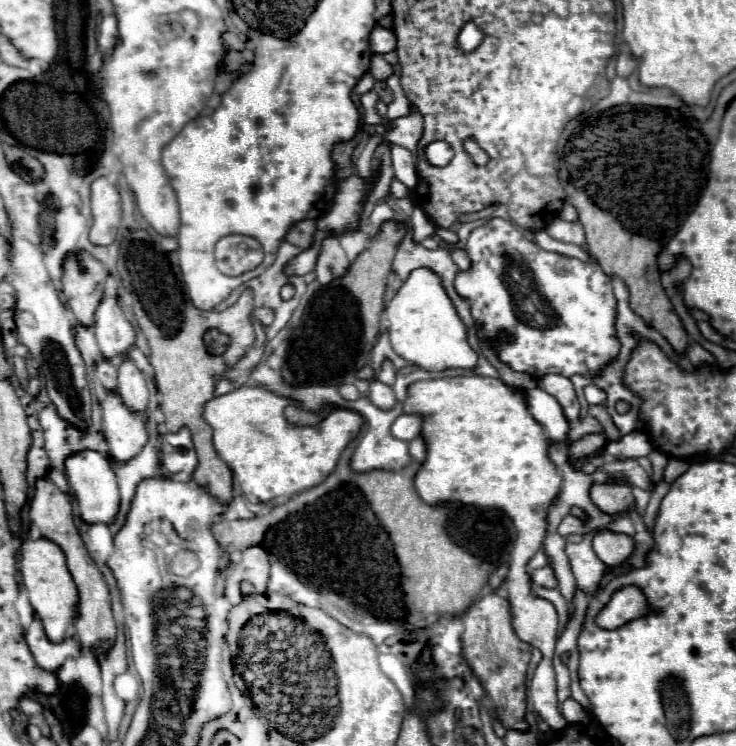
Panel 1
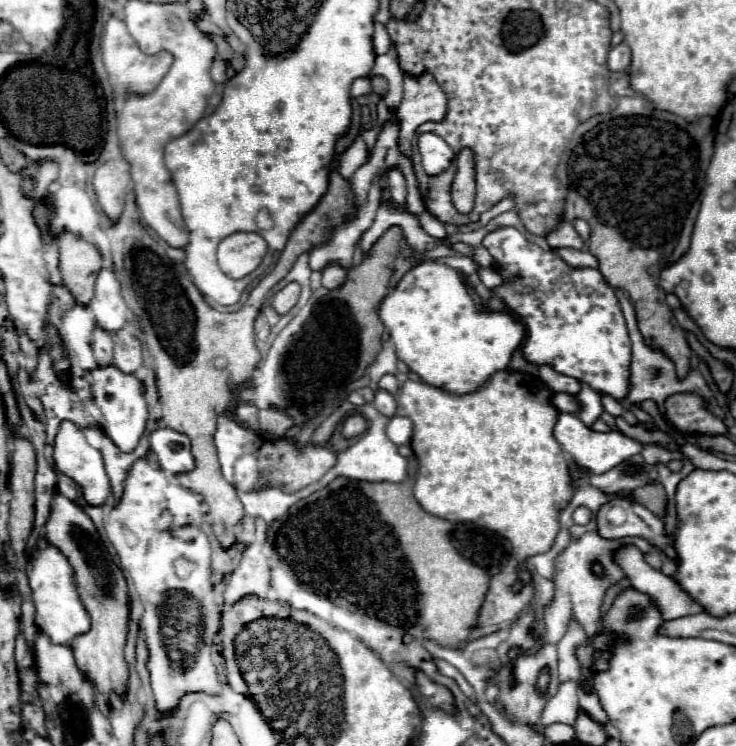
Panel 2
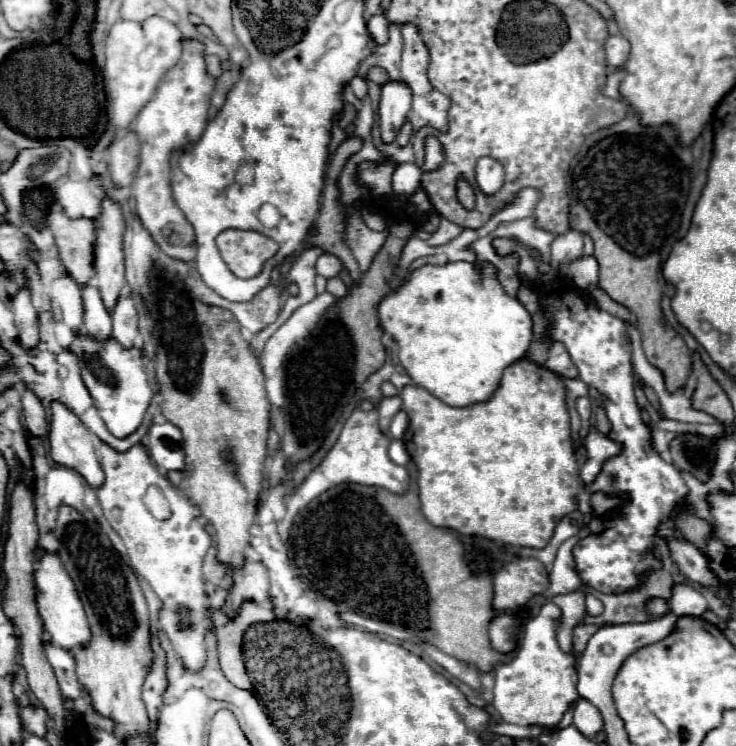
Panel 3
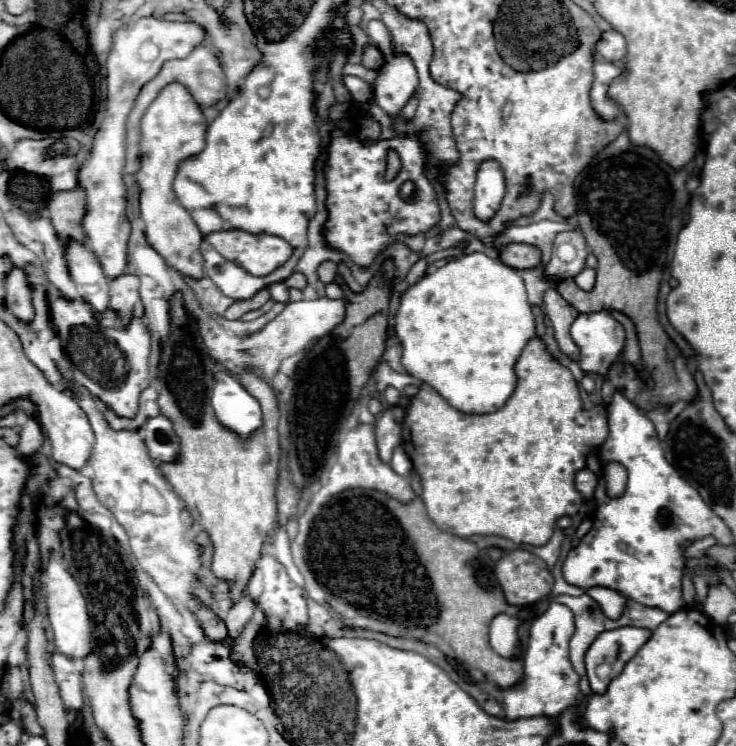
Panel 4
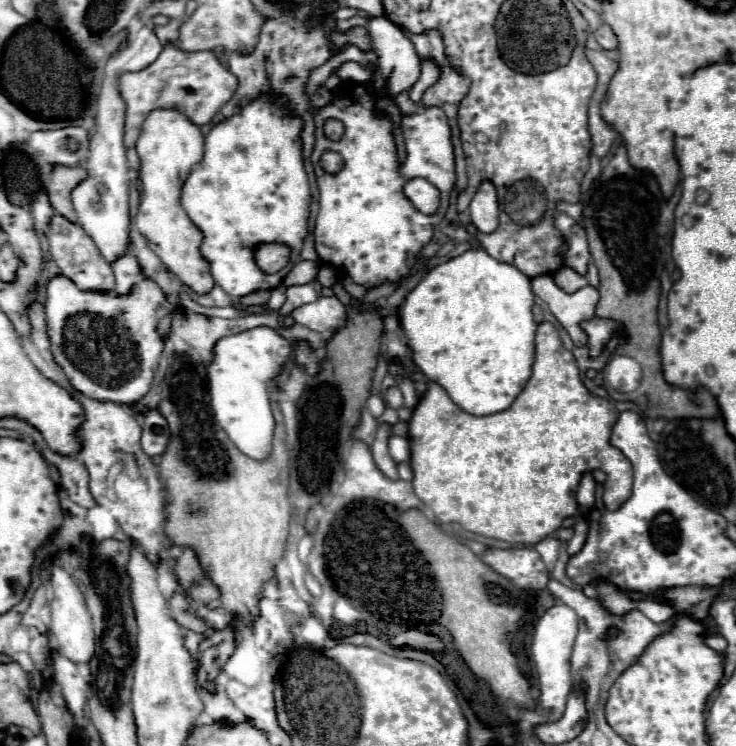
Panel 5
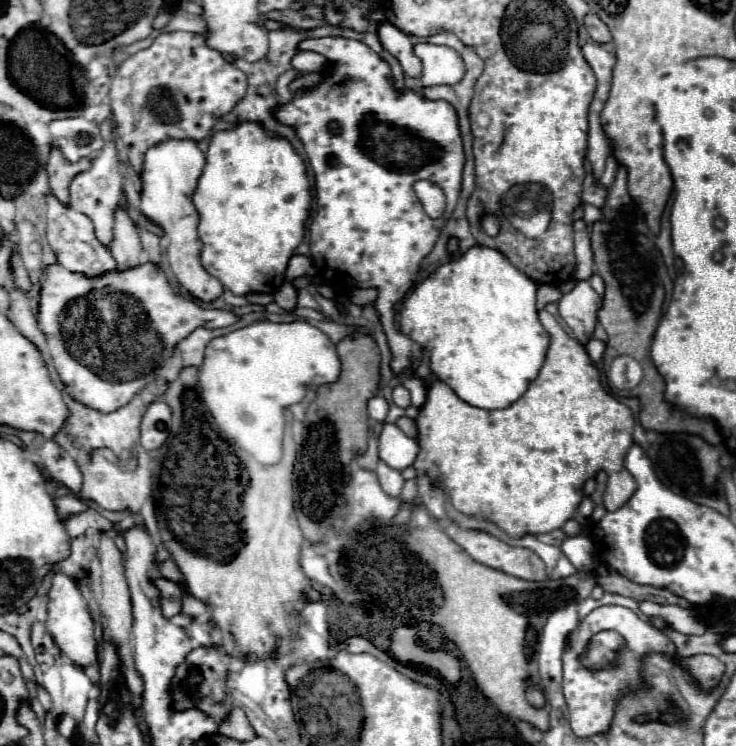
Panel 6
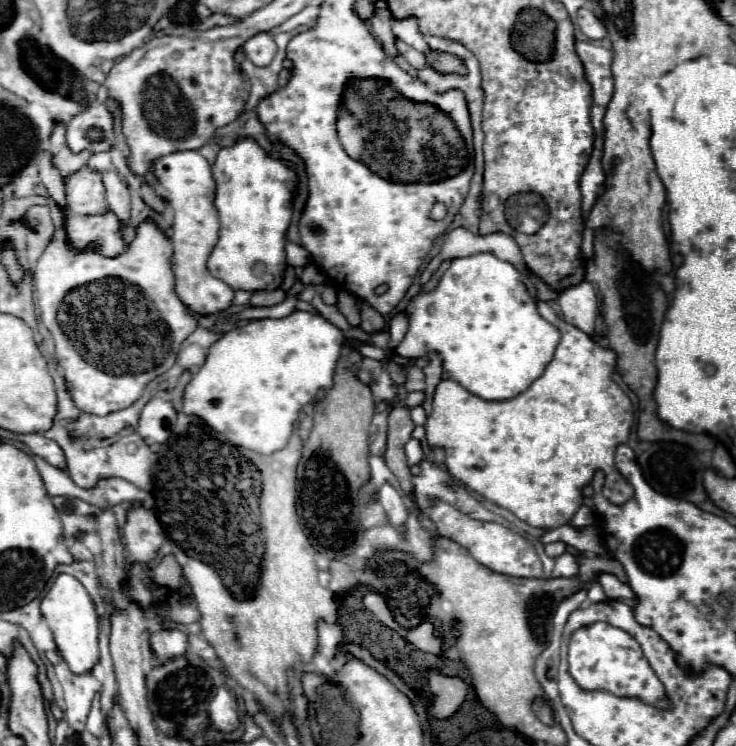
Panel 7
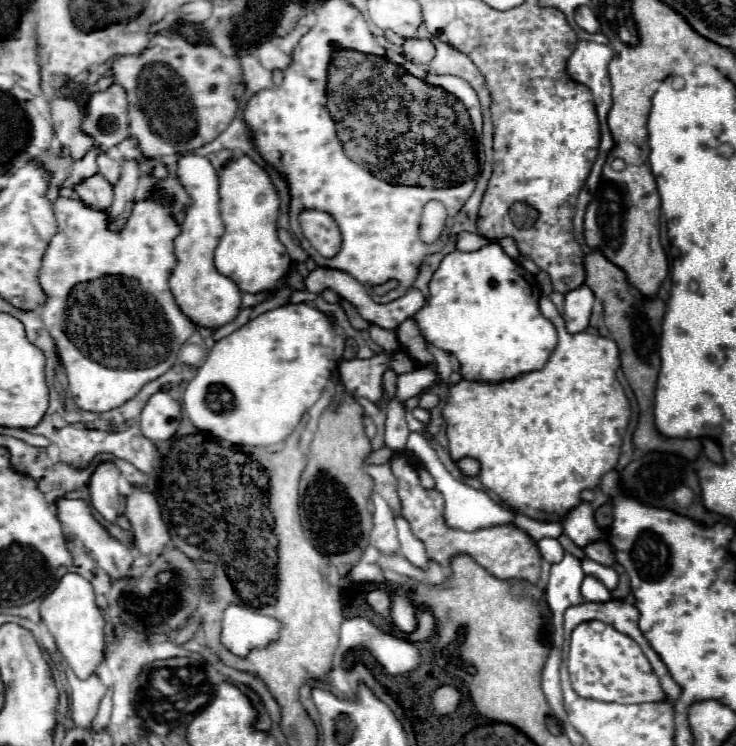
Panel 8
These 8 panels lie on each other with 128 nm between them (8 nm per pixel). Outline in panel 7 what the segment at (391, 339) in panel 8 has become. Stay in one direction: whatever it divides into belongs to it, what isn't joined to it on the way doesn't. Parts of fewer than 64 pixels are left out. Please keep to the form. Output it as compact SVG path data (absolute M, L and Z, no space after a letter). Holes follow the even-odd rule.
M360 302L360 314L362 314L362 324L360 328L368 334L376 334L376 332L382 332L384 330L384 318L380 312L376 312L370 304L366 302Z

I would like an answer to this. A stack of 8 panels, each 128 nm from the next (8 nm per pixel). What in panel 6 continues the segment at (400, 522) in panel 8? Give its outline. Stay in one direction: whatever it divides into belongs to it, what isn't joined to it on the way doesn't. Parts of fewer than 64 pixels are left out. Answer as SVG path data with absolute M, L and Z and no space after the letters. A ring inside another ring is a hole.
M380 462L378 468L376 468L376 476L378 476L378 480L380 480L380 484L382 484L382 490L384 490L386 494L390 494L390 496L400 496L402 486L404 486L404 478L402 478L402 474L400 474L398 470L394 470L394 468L386 466L384 462Z

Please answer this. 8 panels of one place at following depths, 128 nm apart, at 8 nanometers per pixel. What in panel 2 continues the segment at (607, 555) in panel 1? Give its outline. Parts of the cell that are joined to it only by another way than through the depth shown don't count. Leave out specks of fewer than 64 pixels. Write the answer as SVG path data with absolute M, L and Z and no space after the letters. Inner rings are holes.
M626 546L620 552L616 552L616 562L630 578L632 588L656 598L658 608L662 610L662 620L702 612L702 606L694 604L694 600L690 600L690 596L682 592L682 586L672 576L666 576L660 570L648 566L644 562L642 552L636 546Z

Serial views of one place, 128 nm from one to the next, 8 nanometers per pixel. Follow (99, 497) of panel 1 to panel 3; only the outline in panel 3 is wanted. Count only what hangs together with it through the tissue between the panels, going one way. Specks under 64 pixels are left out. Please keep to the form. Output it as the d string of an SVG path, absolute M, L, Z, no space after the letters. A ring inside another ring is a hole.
M54 400L51 403L51 410L52 421L48 434L50 457L56 464L62 464L82 474L90 486L100 486L104 482L104 472L96 458L92 432L82 424L82 420L74 412L70 412L70 408L66 408L66 404L58 404L58 400Z

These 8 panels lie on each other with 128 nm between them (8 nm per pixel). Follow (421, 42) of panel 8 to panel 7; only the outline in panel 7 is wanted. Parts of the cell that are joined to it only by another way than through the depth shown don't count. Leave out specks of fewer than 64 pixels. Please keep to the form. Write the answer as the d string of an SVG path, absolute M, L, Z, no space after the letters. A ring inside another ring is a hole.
M396 40L396 48L410 62L410 66L414 66L416 70L426 66L426 56L422 56L422 52L418 52L416 48L410 48L408 44L402 44L402 40Z

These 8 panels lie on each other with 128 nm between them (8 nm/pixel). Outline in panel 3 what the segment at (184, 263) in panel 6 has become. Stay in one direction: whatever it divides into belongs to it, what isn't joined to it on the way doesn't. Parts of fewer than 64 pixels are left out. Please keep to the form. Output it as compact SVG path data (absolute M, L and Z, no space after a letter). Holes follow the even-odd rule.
M196 40L184 42L184 52L180 62L166 72L162 78L156 98L152 98L136 116L132 128L136 130L142 150L140 166L132 184L132 194L136 196L136 212L144 228L152 234L154 242L172 258L182 262L194 262L194 226L182 216L182 210L172 198L170 188L170 152L194 144L202 138L208 122L208 106L214 94L214 78L206 74L204 46Z

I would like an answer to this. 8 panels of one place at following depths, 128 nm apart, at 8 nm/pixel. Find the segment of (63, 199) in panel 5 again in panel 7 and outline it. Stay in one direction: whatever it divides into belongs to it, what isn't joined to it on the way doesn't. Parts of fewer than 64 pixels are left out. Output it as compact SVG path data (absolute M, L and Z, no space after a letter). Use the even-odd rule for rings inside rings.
M56 122L52 136L50 136L50 154L54 156L54 164L60 168L62 176L70 176L72 172L78 172L82 166L86 166L90 152L70 152L66 144L66 124Z

